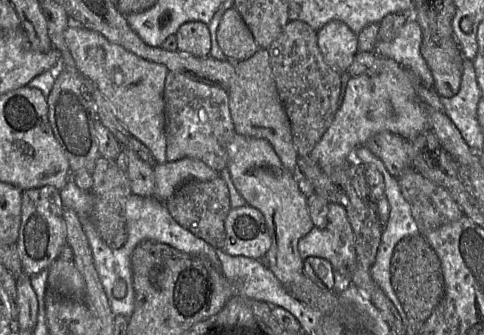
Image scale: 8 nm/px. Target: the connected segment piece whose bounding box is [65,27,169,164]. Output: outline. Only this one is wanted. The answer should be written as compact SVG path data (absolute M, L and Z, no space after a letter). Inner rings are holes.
M68 27L65 31L65 40L78 71L91 80L96 88L98 88L109 101L118 120L135 138L150 150L156 164L167 162L164 102L165 80L169 72L167 67L162 64L145 60L125 50L120 45L110 42L100 33L85 27Z

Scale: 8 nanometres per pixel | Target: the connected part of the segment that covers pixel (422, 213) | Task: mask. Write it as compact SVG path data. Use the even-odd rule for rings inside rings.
M413 167L399 176L398 181L421 235L425 236L464 215L462 208L446 188L423 177Z

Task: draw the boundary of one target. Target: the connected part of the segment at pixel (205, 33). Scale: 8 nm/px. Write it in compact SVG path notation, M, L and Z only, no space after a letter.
M189 21L182 24L177 33L177 50L196 57L207 57L211 50L211 35L207 24Z

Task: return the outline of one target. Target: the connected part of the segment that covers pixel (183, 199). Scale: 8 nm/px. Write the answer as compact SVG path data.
M221 176L211 181L190 180L183 183L165 202L175 221L196 237L206 241L215 249L223 249L225 241L225 218L232 208L227 185Z

